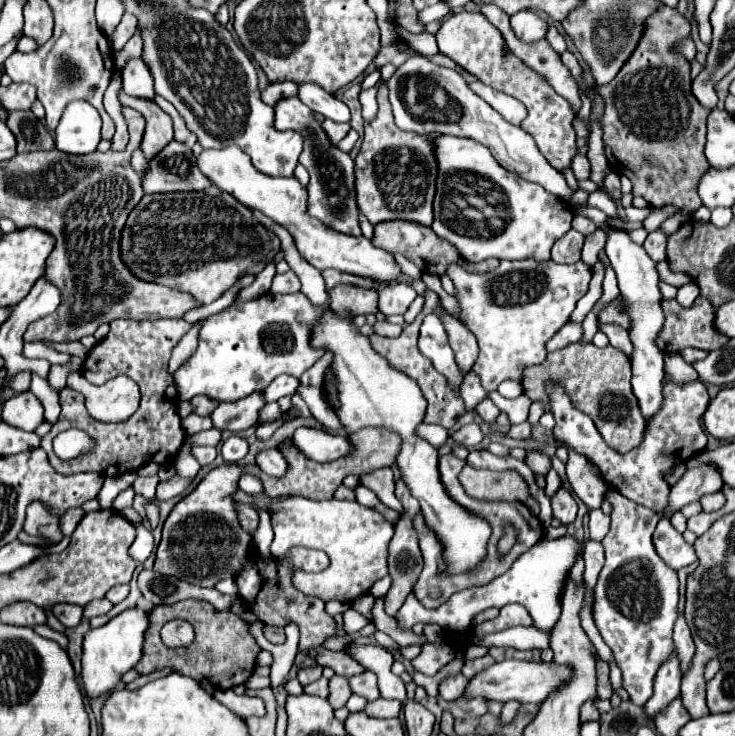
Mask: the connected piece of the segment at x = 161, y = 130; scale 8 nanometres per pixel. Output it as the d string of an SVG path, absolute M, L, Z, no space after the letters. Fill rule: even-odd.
M120 93L120 103L134 107L140 111L146 119L146 131L142 139L142 153L150 161L154 159L174 137L172 137L172 119L154 103L154 101L144 101L144 99L134 99L128 97L126 93Z

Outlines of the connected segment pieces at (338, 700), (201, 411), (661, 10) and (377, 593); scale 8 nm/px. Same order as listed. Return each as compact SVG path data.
M334 675L334 677L330 679L328 691L330 691L328 701L330 701L330 705L332 705L334 709L342 709L342 707L346 705L346 701L350 699L350 695L352 695L352 691L350 691L350 687L348 687L348 681L346 681L344 677L338 677L338 675Z
M198 395L198 397L190 399L190 403L194 407L194 413L196 415L202 415L202 417L208 417L214 411L214 407L218 405L218 401L214 401L210 397L204 397L204 395Z
M658 5L644 23L644 33L634 53L608 85L588 85L581 65L570 51L566 50L560 58L592 103L596 95L604 99L604 113L600 117L604 151L610 169L632 181L632 195L644 197L652 207L672 203L694 213L702 207L698 197L700 175L710 169L702 153L706 131L704 119L710 111L704 111L704 107L692 99L690 65L686 65L686 59L670 53L670 45L686 35L690 35L690 21L676 9Z
M390 575L385 576L384 578L378 580L370 589L370 593L374 597L379 598L384 596L390 589L392 584L392 579Z

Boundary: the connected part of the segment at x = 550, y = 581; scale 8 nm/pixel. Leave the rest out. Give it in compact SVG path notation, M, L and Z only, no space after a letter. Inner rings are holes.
M560 537L560 539L552 539L552 541L540 539L532 549L522 553L504 575L496 577L492 583L488 583L484 587L472 587L472 589L458 591L437 609L422 607L418 603L418 599L414 595L410 595L394 619L398 621L400 629L412 629L416 623L424 623L424 625L432 623L446 631L463 633L470 627L472 617L476 613L492 607L504 607L508 603L520 603L528 609L528 613L534 621L534 627L548 633L548 631L552 631L552 625L560 617L560 587L564 585L564 579L566 579L568 571L572 569L580 547L582 547L582 543L576 543L572 537ZM434 611L444 615L444 619L434 619Z

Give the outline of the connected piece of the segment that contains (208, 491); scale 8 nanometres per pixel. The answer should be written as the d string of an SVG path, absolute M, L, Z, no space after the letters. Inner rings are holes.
M236 463L212 469L200 481L200 485L190 495L186 495L168 515L162 529L162 541L154 561L154 571L184 579L200 587L214 587L222 579L236 577L236 571L244 567L244 561L248 561L252 549L252 535L242 529L236 515L236 491Z

